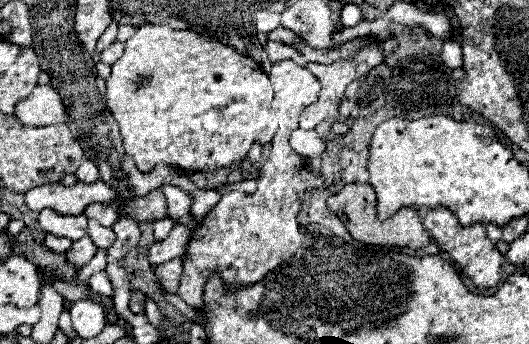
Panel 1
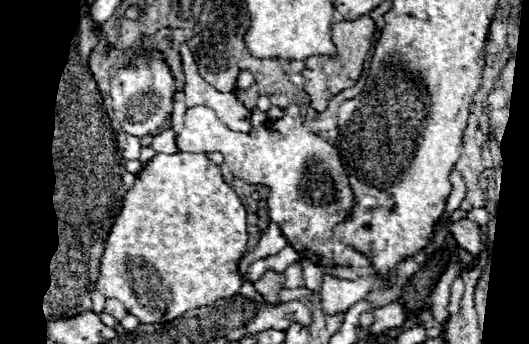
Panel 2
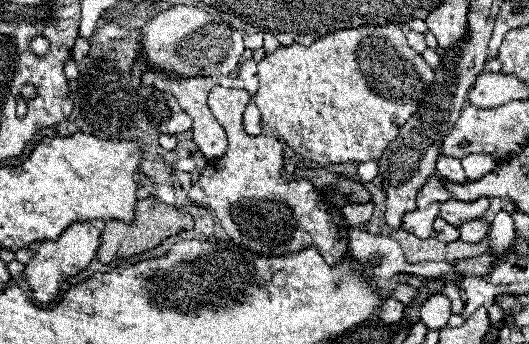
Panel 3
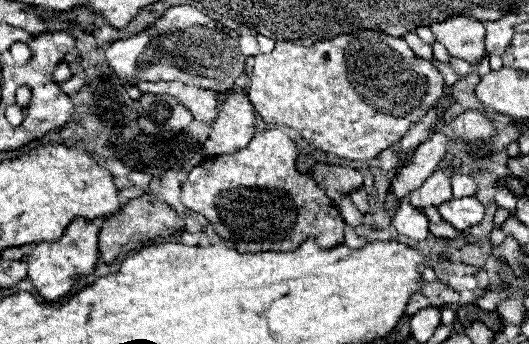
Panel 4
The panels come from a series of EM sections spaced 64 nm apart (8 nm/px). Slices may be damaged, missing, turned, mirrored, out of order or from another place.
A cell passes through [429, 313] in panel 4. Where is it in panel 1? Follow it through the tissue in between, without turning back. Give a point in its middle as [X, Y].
[88, 318]

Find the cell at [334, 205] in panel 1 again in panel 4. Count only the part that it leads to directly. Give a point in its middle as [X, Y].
[141, 220]

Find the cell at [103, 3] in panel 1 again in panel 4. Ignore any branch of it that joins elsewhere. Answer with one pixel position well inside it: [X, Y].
[462, 37]

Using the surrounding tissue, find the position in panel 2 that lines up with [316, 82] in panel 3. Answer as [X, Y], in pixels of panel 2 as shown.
[169, 213]

